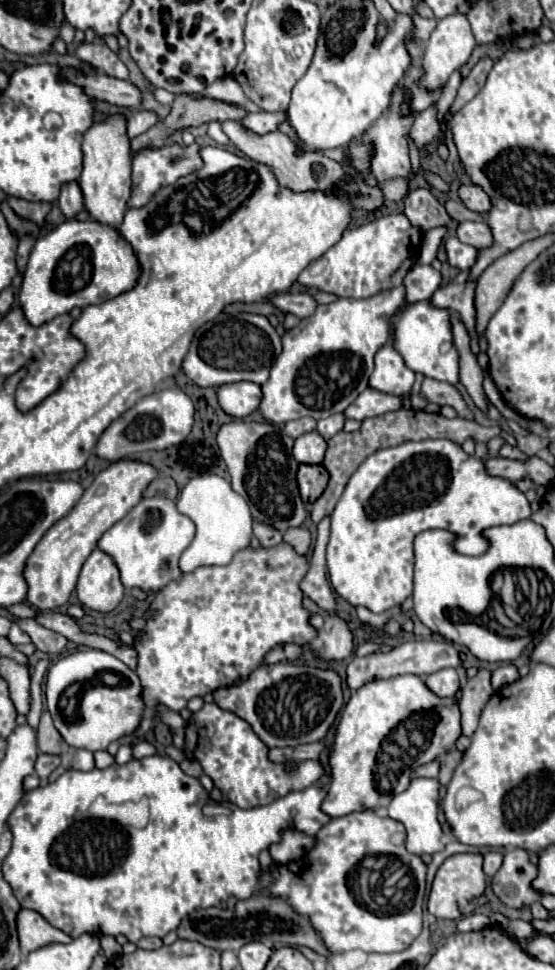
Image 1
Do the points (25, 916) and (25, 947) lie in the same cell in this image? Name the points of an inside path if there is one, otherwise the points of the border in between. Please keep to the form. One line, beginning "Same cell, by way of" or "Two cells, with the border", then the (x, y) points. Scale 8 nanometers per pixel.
Same cell, by way of (24, 932)

